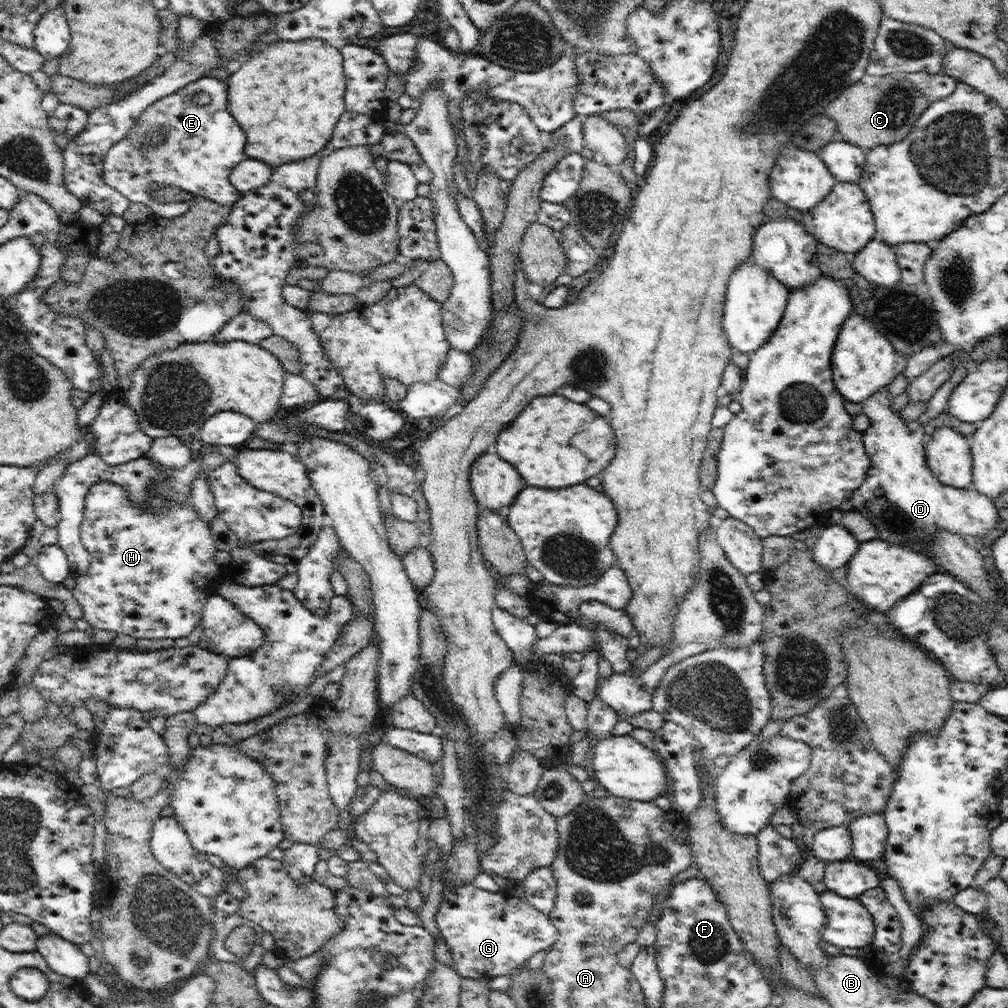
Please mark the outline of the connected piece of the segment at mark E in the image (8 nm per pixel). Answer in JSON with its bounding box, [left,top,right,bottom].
[103,76,246,218]

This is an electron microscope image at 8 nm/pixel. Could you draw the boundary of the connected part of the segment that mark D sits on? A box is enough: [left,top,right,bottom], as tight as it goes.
[851,387,1000,556]

